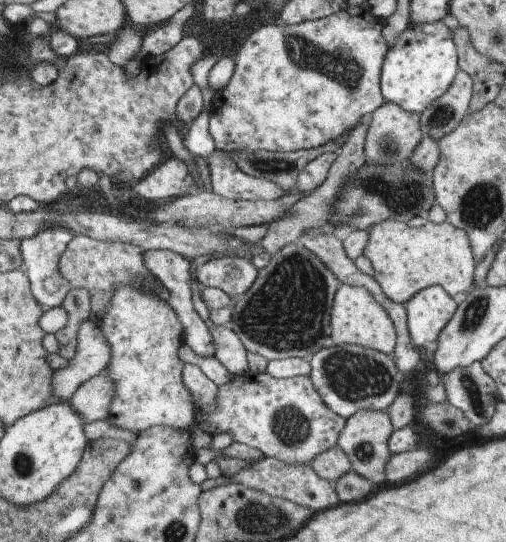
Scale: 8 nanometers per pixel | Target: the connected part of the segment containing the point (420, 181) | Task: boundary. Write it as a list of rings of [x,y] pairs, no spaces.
[[[365,161],[358,170],[344,180],[340,194],[336,194],[336,200],[330,204],[334,210],[326,216],[328,227],[346,226],[348,230],[368,230],[375,224],[385,220],[396,222],[408,222],[410,218],[419,216],[420,212],[428,212],[434,206],[434,190],[432,182],[426,180],[424,170],[416,170],[408,166],[408,162],[369,162]]]

